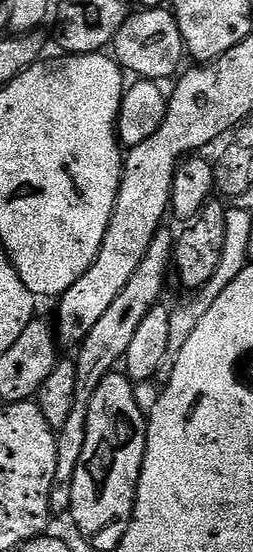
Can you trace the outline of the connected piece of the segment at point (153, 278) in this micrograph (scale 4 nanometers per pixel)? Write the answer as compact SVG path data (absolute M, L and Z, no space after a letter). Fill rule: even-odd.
M161 227L157 235L153 235L153 243L149 243L149 251L145 251L145 259L141 259L137 271L133 271L133 279L117 295L113 307L105 313L104 318L89 331L82 345L78 346L79 357L74 358L77 367L77 395L73 403L73 411L69 411L69 419L65 427L57 430L55 442L57 443L57 475L51 488L52 514L66 514L71 507L73 495L73 475L77 471L77 463L81 459L81 451L85 451L85 435L87 434L87 403L93 399L93 391L111 372L124 360L129 343L133 335L141 326L141 321L149 315L152 308L160 304L159 296L167 285L167 272L170 274L175 259L175 243L177 237L170 233L167 227ZM117 364L117 365L115 365Z

